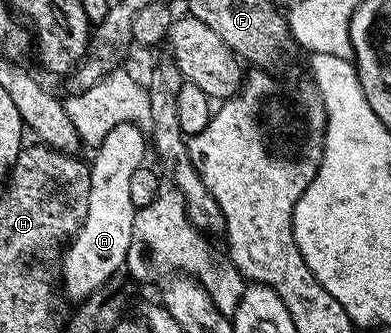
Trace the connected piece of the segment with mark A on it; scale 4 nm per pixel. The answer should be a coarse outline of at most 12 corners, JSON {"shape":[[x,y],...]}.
{"shape":[[115,125],[90,161],[86,219],[64,251],[67,294],[82,300],[126,265],[130,177],[146,135]]}

